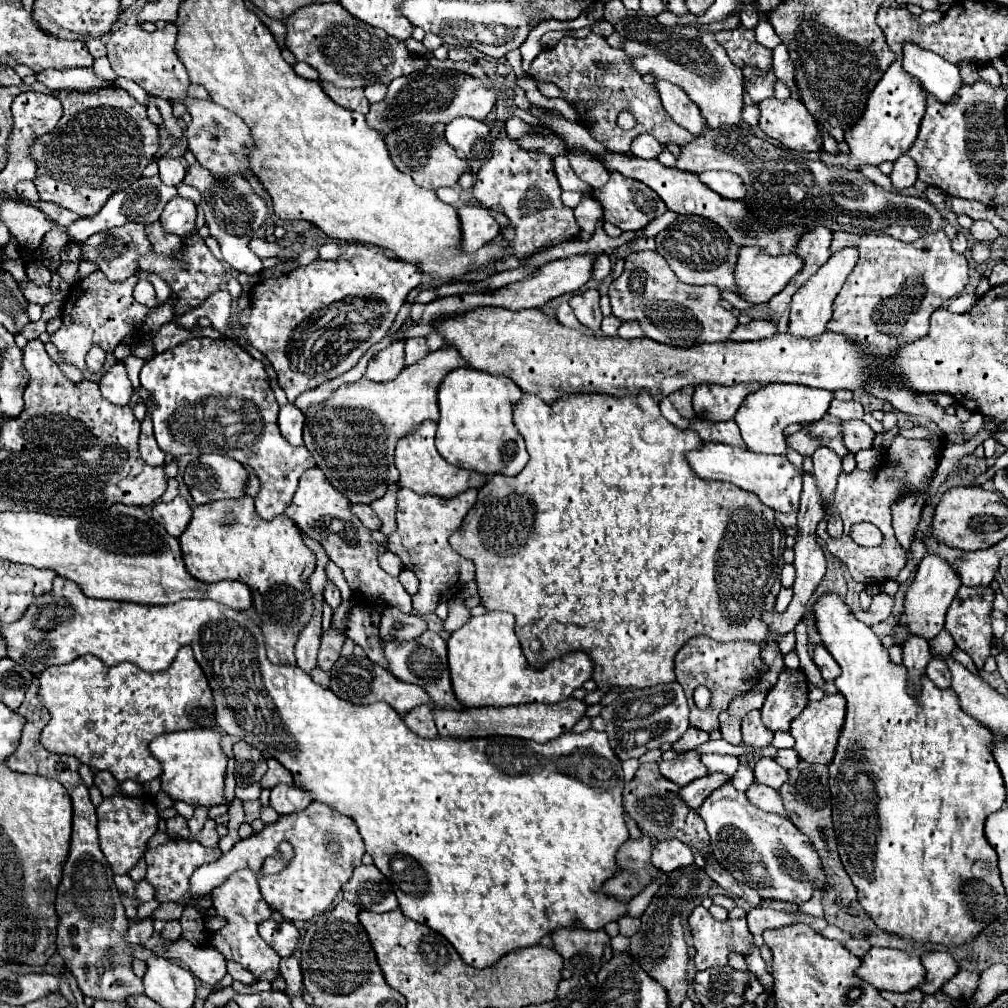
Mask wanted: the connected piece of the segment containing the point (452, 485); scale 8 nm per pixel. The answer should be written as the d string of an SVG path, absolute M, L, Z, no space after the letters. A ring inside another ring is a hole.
M424 422L422 426L418 426L418 430L414 430L412 434L406 434L406 438L402 438L402 442L398 442L398 446L396 446L396 468L400 472L398 484L402 488L410 488L418 494L434 494L434 496L442 496L442 498L452 498L470 488L482 488L486 484L486 476L472 472L472 470L458 468L458 466L446 462L438 454L436 446L434 446L434 432L436 432L436 424Z

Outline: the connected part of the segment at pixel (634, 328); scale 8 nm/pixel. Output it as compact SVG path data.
M622 322L622 326L618 328L618 336L620 338L640 338L644 336L644 332L638 322Z

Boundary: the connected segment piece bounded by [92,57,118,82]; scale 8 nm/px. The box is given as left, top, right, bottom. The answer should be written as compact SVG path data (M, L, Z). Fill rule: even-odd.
M106 57L95 59L92 68L97 76L108 81L114 82L118 78Z

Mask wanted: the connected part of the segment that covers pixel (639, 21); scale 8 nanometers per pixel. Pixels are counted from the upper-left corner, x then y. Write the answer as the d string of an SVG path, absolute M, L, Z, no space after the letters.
M624 18L614 28L624 38L624 50L632 58L634 70L640 74L652 72L658 80L668 80L680 86L688 98L698 104L708 128L744 124L742 70L730 62L726 50L714 40L712 32L704 34L694 26L662 26L656 18Z

